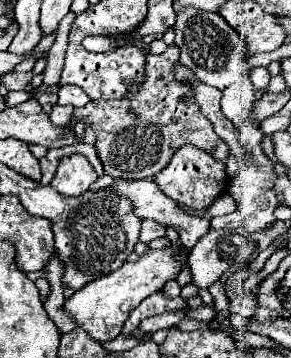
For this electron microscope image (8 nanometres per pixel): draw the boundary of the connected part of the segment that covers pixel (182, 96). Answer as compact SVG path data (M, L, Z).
M177 46L167 48L159 56L147 56L145 82L133 99L91 100L87 106L75 108L73 116L95 130L95 148L99 160L103 162L105 174L111 178L153 178L153 174L167 166L173 152L185 144L197 146L215 160L227 162L227 144L215 134L211 122L207 122L207 118L201 114L197 102L193 100L193 90L175 80L175 62L179 62Z

